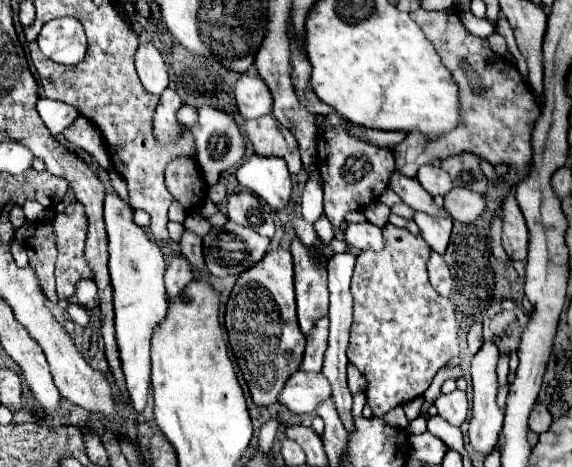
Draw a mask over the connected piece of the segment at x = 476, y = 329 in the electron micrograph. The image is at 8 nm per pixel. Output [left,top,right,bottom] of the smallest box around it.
[467,323,483,355]

